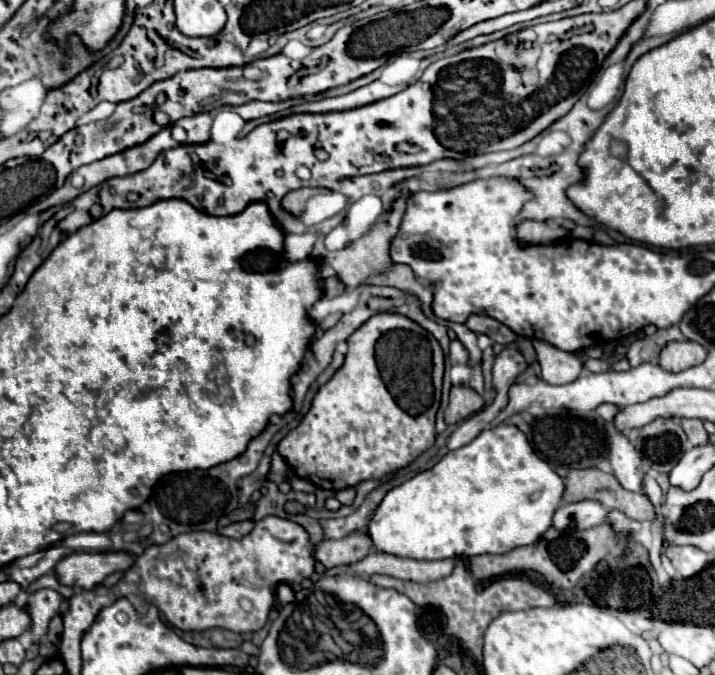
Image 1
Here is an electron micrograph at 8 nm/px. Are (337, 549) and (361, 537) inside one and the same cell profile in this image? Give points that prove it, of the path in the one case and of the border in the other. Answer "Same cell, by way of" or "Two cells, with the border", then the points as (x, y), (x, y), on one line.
Same cell, by way of (349, 541)

